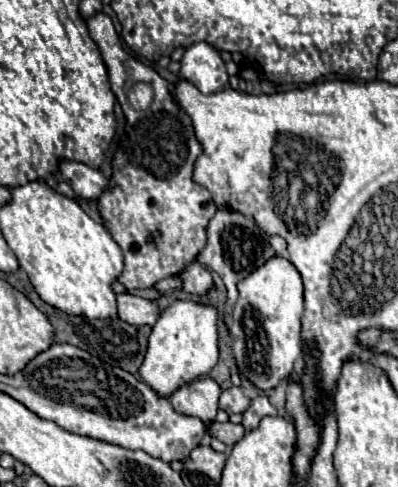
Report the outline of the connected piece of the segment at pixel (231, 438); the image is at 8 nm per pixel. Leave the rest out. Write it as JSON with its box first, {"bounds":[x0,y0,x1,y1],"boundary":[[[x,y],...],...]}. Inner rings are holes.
{"bounds":[212,422,244,446],"boundary":[[[214,422],[212,434],[214,434],[220,442],[224,442],[226,446],[234,446],[234,444],[244,436],[244,428],[242,428],[242,424],[232,424],[232,422],[220,424],[220,422]]]}

